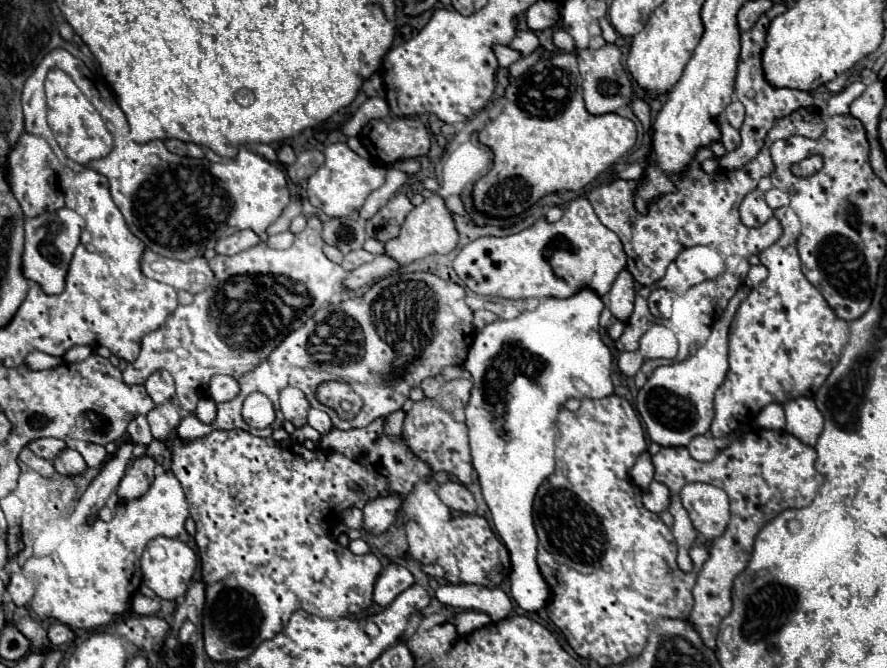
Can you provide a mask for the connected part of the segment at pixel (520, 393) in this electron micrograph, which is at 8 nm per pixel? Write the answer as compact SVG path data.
M577 292L577 296L571 298L543 298L539 302L539 306L535 310L525 310L521 316L513 318L513 320L495 320L493 324L485 326L481 332L477 332L467 360L465 360L465 368L471 372L471 380L473 380L473 390L471 390L471 398L469 404L465 406L465 414L467 414L467 426L469 426L469 442L471 442L471 458L473 458L473 468L477 472L481 490L483 490L483 498L491 510L493 516L493 524L497 534L501 536L503 544L507 546L509 554L511 554L511 566L513 566L513 574L511 578L511 596L515 598L515 602L527 610L527 612L537 612L539 608L545 606L547 598L549 598L549 586L543 580L539 566L535 562L537 556L537 534L535 534L535 526L533 526L533 498L535 492L539 488L539 484L553 474L555 470L555 458L553 458L553 450L555 450L555 428L557 428L557 412L559 408L569 400L569 398L607 398L613 394L613 382L611 382L611 362L613 362L613 354L611 350L603 344L601 336L599 336L599 314L603 310L603 300L599 296L593 296L593 292Z

